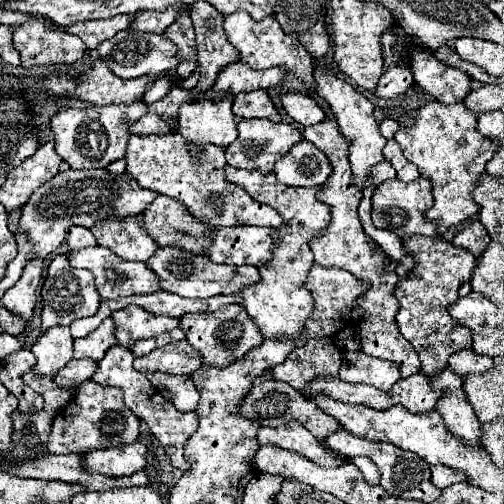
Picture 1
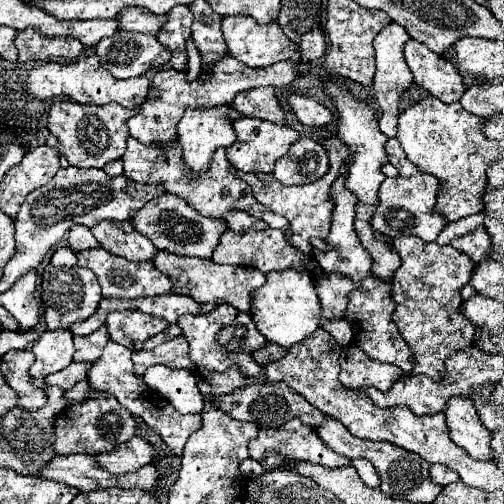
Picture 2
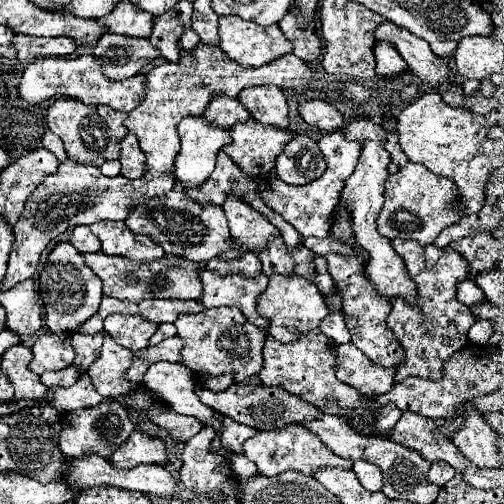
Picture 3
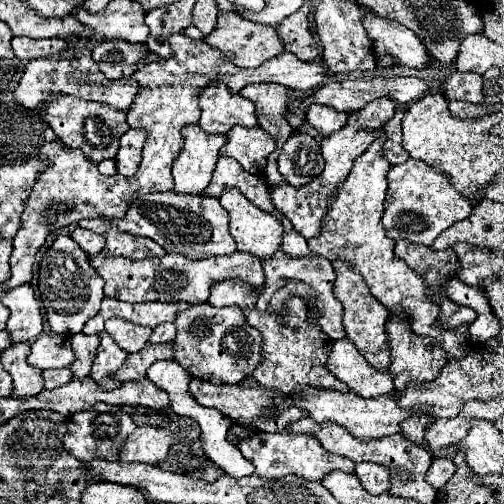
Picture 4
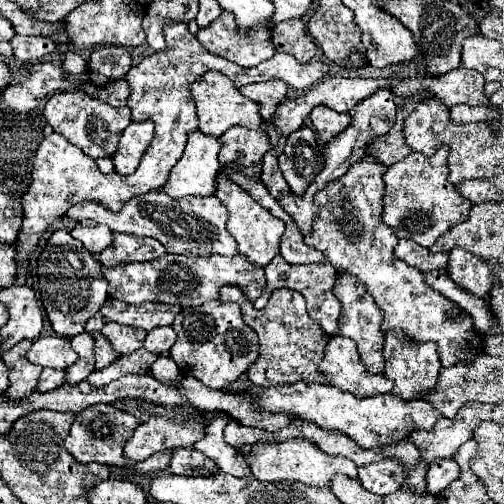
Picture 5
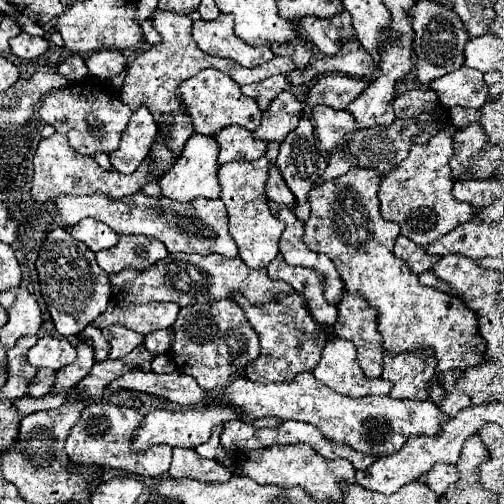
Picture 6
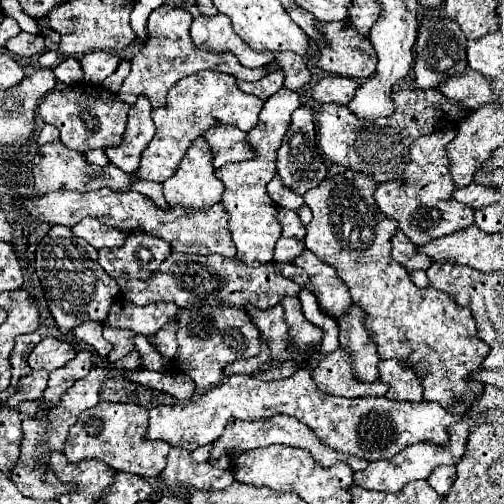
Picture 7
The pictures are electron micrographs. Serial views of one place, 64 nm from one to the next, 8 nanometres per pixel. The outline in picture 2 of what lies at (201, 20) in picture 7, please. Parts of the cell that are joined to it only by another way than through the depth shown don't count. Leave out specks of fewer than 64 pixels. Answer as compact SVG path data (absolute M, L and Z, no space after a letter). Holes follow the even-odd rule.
M242 14L240 16L224 16L222 32L224 32L226 44L230 48L230 56L234 56L236 60L244 62L250 68L266 68L280 60L302 62L300 48L290 38L286 38L286 34L280 30L278 22L258 24L252 16L242 16Z

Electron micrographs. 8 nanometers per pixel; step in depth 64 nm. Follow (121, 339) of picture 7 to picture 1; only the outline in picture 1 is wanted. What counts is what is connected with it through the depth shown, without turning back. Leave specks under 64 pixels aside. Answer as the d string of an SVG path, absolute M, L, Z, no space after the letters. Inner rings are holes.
M138 306L122 308L114 312L112 318L116 324L116 338L124 348L130 348L136 340L154 338L162 332L170 332L180 324L180 318L170 318L162 314L158 316Z

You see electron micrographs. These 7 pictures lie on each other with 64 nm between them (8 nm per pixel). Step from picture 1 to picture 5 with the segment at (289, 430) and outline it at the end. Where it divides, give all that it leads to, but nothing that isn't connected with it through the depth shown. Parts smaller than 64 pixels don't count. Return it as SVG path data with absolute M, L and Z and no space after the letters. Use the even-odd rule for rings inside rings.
M292 438L284 442L262 442L262 444L246 444L240 448L242 456L252 466L252 474L260 482L282 482L282 480L298 480L308 486L326 488L334 474L346 474L356 478L356 464L342 456L324 454L314 442L304 438Z

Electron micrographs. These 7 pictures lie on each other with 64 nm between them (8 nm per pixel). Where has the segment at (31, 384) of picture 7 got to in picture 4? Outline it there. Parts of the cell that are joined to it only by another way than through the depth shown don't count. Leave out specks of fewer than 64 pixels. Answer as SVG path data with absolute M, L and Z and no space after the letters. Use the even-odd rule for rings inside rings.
M62 368L62 370L46 370L44 372L44 388L56 388L56 386L64 386L72 380L72 370L70 368Z

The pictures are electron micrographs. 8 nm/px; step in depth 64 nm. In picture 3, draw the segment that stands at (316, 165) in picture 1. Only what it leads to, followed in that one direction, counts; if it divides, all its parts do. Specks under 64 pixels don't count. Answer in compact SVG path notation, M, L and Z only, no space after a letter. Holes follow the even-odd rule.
M296 136L276 158L276 176L286 184L308 184L326 170L318 144L308 136Z

